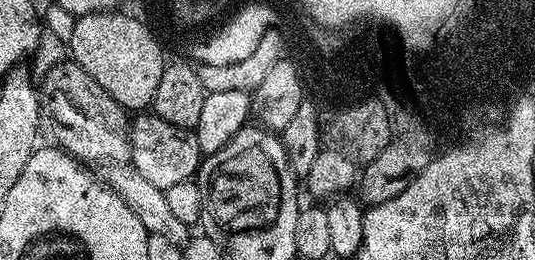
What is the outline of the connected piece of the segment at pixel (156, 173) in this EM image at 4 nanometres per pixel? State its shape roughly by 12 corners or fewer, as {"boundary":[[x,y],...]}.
{"boundary":[[150,111],[131,120],[129,164],[163,191],[203,160],[197,132]]}

